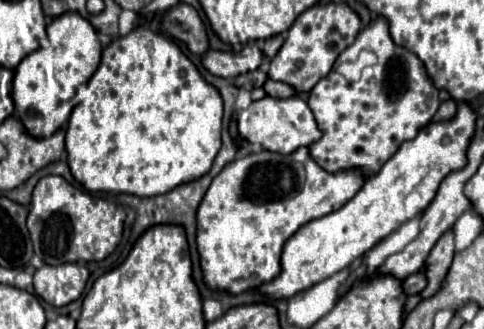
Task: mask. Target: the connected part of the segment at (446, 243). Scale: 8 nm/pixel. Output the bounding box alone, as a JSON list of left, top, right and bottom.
[420,228,454,300]

